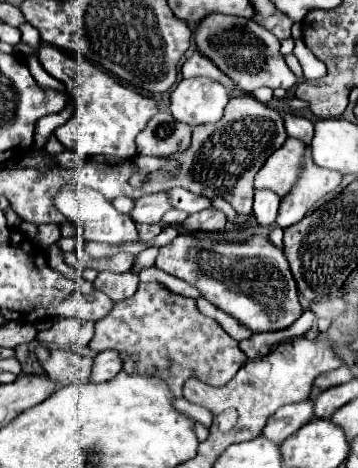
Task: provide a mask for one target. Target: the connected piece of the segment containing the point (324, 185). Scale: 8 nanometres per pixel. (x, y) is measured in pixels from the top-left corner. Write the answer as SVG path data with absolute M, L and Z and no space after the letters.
M309 153L305 159L307 161L295 189L281 199L279 213L275 219L275 225L281 229L299 223L317 199L321 199L341 183L341 173L317 167Z

